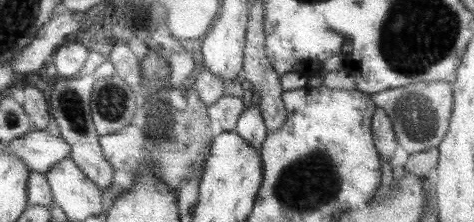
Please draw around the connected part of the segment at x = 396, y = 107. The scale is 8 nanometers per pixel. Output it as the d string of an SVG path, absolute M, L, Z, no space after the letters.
M444 81L414 83L414 85L374 93L370 95L370 99L376 105L376 109L382 109L390 117L398 147L404 149L408 155L438 147L450 127L452 105L454 105L454 93L450 83L444 83Z

